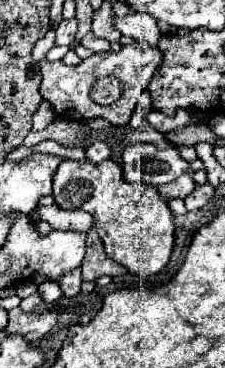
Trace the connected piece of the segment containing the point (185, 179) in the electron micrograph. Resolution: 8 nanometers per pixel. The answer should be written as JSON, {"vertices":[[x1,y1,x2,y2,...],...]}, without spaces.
{"vertices":[[181,175,175,181,171,181,167,185,161,185,159,193,161,193,163,199,171,199,171,197,185,199,193,189,195,189,195,179,191,175]]}

